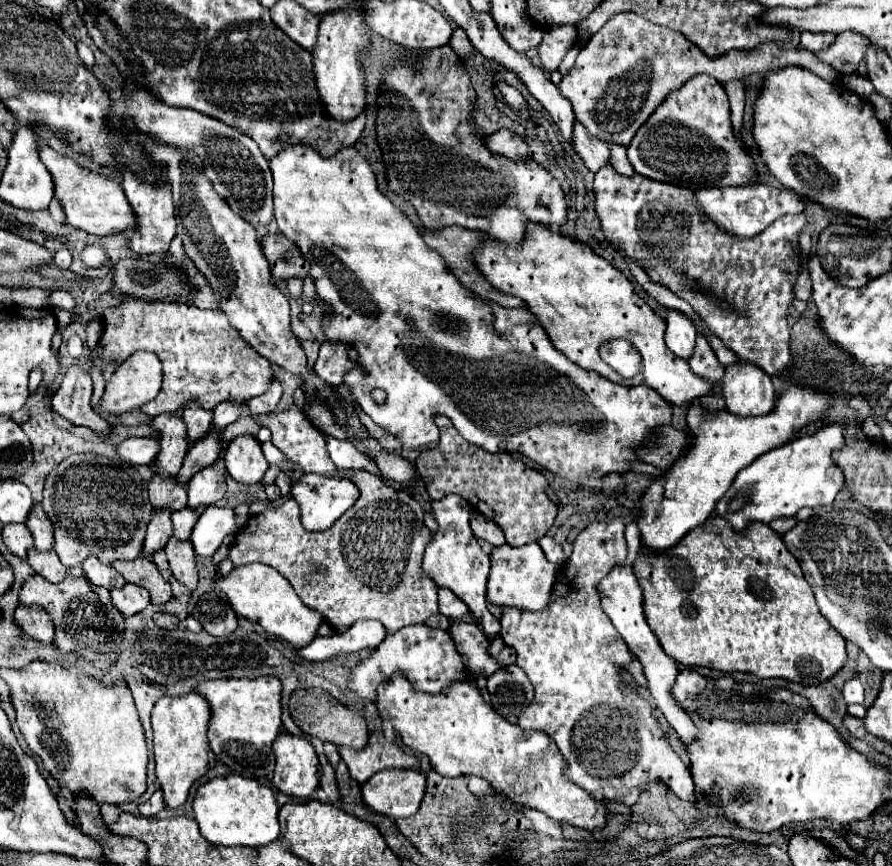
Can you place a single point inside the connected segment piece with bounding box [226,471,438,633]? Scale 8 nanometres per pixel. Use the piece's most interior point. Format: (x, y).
(368, 565)

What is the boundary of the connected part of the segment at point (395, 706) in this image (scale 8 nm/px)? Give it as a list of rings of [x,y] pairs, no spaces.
[[[394,675],[390,681],[386,681],[378,687],[376,707],[378,707],[382,719],[392,721],[392,725],[400,733],[402,741],[410,749],[414,749],[418,753],[424,753],[430,759],[430,765],[440,775],[444,775],[444,777],[478,775],[478,777],[486,779],[492,785],[492,789],[498,795],[502,795],[504,799],[508,799],[510,803],[542,811],[554,821],[568,823],[568,825],[574,825],[574,827],[582,827],[582,829],[588,829],[588,831],[606,827],[606,815],[608,815],[606,805],[566,777],[564,769],[568,765],[562,759],[554,741],[542,731],[526,731],[518,725],[508,723],[504,717],[500,717],[484,701],[484,697],[480,695],[476,685],[454,683],[450,689],[446,689],[440,695],[422,695],[422,693],[416,693],[412,689],[412,685],[402,679],[402,675]]]

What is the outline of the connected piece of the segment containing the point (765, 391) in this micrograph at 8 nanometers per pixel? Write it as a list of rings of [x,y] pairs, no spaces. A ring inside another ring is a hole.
[[[734,361],[724,367],[722,395],[730,413],[740,417],[766,415],[774,407],[776,391],[772,379],[750,361]]]

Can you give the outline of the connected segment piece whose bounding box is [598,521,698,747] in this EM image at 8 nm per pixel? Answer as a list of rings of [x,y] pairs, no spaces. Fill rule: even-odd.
[[[630,521],[626,525],[626,541],[628,541],[628,559],[626,563],[618,565],[612,569],[612,573],[600,581],[600,597],[602,597],[602,609],[608,613],[612,625],[618,629],[618,633],[624,637],[628,649],[636,655],[636,659],[642,663],[644,667],[644,675],[648,679],[648,689],[654,697],[654,703],[656,707],[664,713],[664,717],[668,719],[668,723],[674,727],[674,731],[678,733],[680,741],[688,747],[690,743],[694,743],[694,739],[698,737],[698,729],[694,725],[694,721],[690,719],[690,715],[682,709],[682,705],[674,699],[672,695],[672,685],[676,681],[676,675],[678,675],[678,663],[666,655],[666,651],[662,649],[660,641],[656,639],[656,635],[652,633],[652,629],[648,627],[646,619],[644,619],[644,611],[642,611],[642,589],[632,573],[632,561],[636,559],[638,555],[638,549],[640,549],[640,533],[638,533],[638,523],[636,521]]]

